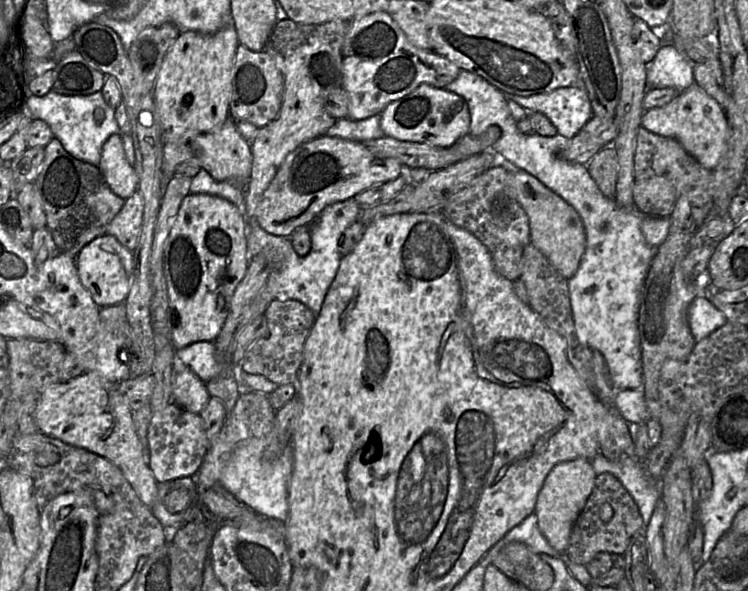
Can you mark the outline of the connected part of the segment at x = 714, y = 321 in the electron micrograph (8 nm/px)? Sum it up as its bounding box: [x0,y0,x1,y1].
[687,296,729,342]

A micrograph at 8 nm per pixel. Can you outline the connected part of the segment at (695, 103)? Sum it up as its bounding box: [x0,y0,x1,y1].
[641,82,730,169]

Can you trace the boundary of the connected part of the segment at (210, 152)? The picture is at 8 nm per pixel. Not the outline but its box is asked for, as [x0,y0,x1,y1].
[162,118,252,187]

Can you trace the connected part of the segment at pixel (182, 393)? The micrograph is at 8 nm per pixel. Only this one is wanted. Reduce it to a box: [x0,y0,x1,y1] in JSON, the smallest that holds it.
[172,361,211,414]

